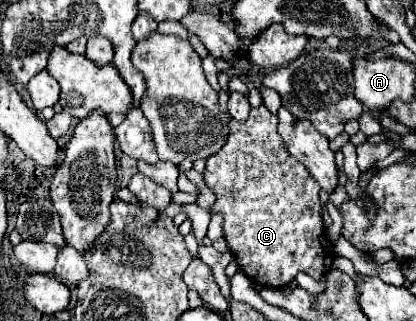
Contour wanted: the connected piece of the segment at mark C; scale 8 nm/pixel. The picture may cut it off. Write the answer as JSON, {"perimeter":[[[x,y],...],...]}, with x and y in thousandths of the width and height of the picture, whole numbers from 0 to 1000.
{"perimeter":[[[637,330],[603,336],[603,355],[589,380],[570,380],[555,368],[546,449],[522,480],[498,492],[498,517],[488,536],[493,573],[522,611],[517,636],[507,642],[507,667],[536,673],[536,723],[550,779],[579,829],[579,847],[632,897],[680,897],[700,885],[719,847],[772,872],[791,847],[805,804],[800,760],[781,741],[767,579],[762,567],[752,567],[733,517],[695,486],[685,449],[675,442],[675,424],[666,417],[666,386],[666,361]]]}

